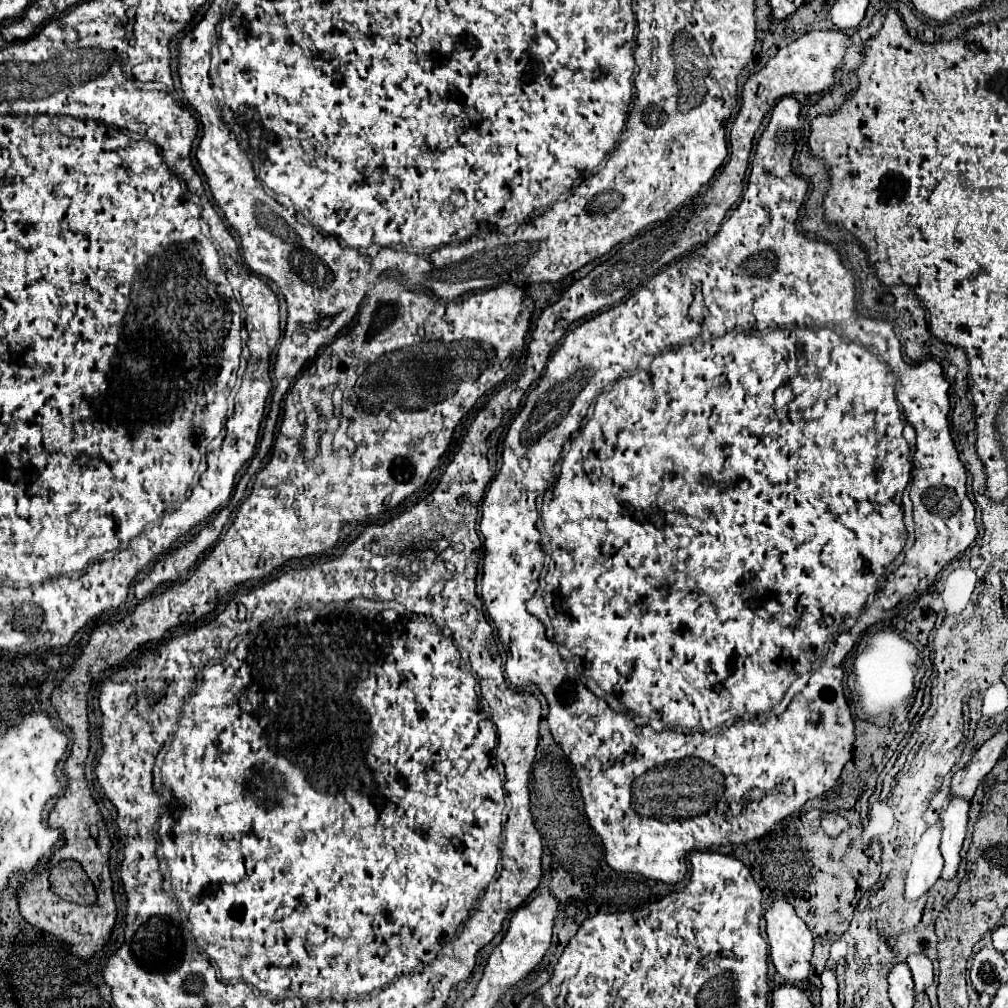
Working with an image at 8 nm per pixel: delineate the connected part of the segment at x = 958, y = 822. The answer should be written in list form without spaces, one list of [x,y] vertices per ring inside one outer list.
[[[963,798],[951,800],[945,812],[941,812],[941,856],[943,856],[943,880],[951,880],[957,874],[959,868],[959,852],[967,834],[967,812],[969,812],[969,802]]]

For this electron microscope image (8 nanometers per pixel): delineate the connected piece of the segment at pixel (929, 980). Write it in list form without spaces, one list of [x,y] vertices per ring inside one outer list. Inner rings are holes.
[[[911,954],[907,958],[907,964],[913,972],[915,992],[923,992],[925,988],[929,988],[933,984],[933,966],[925,954]]]

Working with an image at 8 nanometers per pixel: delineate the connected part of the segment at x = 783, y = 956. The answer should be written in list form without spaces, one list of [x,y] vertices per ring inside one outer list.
[[[787,900],[775,902],[765,912],[765,920],[767,920],[767,938],[769,938],[769,946],[771,946],[771,960],[773,960],[777,974],[781,974],[781,978],[787,980],[789,984],[807,980],[807,976],[811,972],[809,960],[811,960],[811,948],[813,948],[813,936],[811,936],[811,930],[807,928],[807,924],[795,914],[793,906]]]

